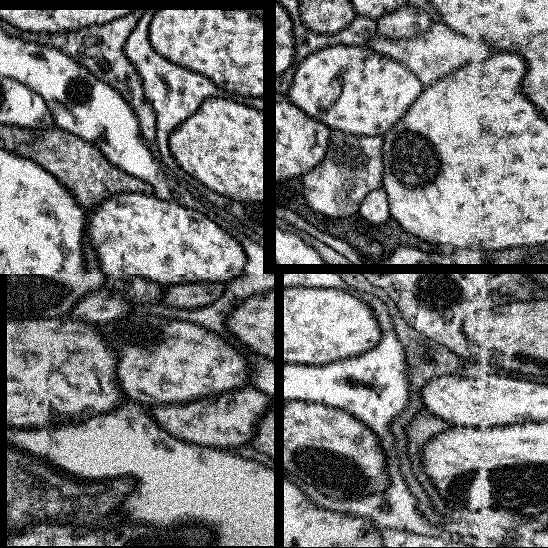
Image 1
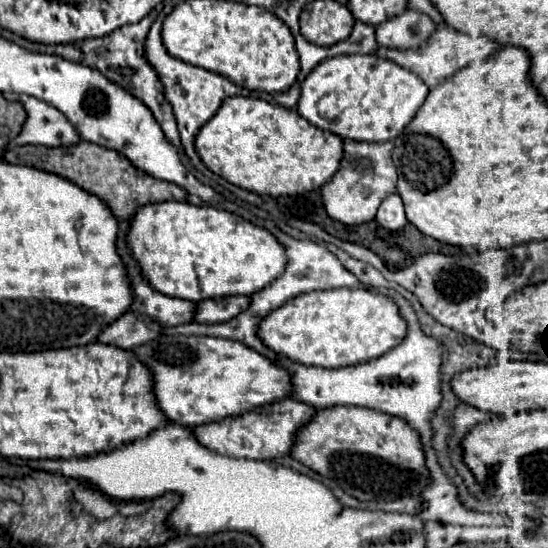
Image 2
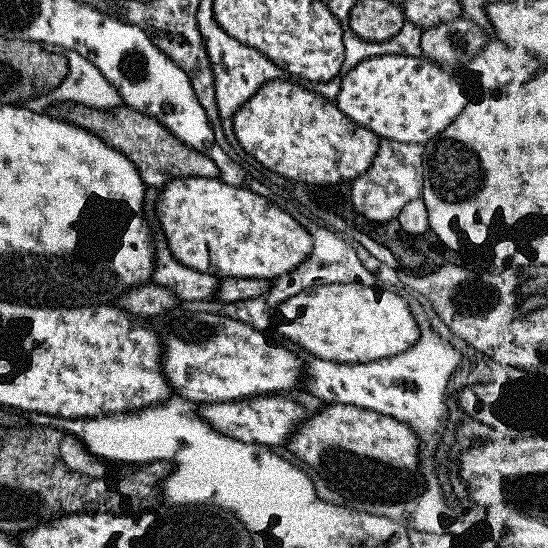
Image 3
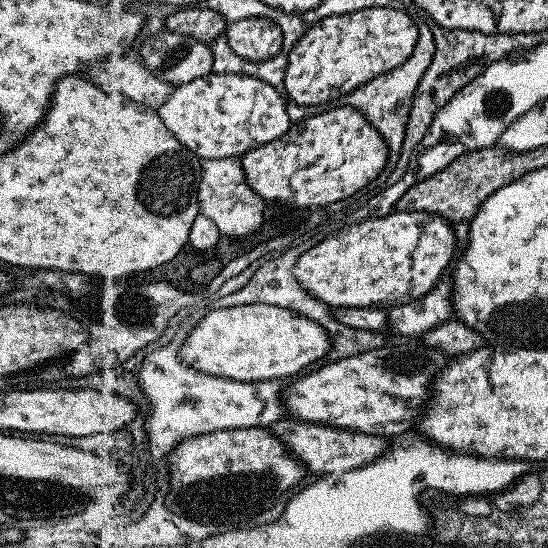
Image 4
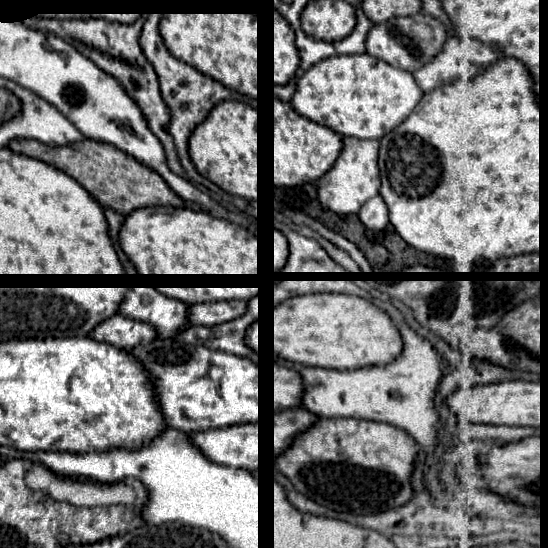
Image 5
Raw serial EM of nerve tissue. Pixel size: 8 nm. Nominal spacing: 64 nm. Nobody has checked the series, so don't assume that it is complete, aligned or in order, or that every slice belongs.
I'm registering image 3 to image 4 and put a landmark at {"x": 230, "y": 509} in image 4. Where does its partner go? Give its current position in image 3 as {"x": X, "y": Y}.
{"x": 370, "y": 490}

